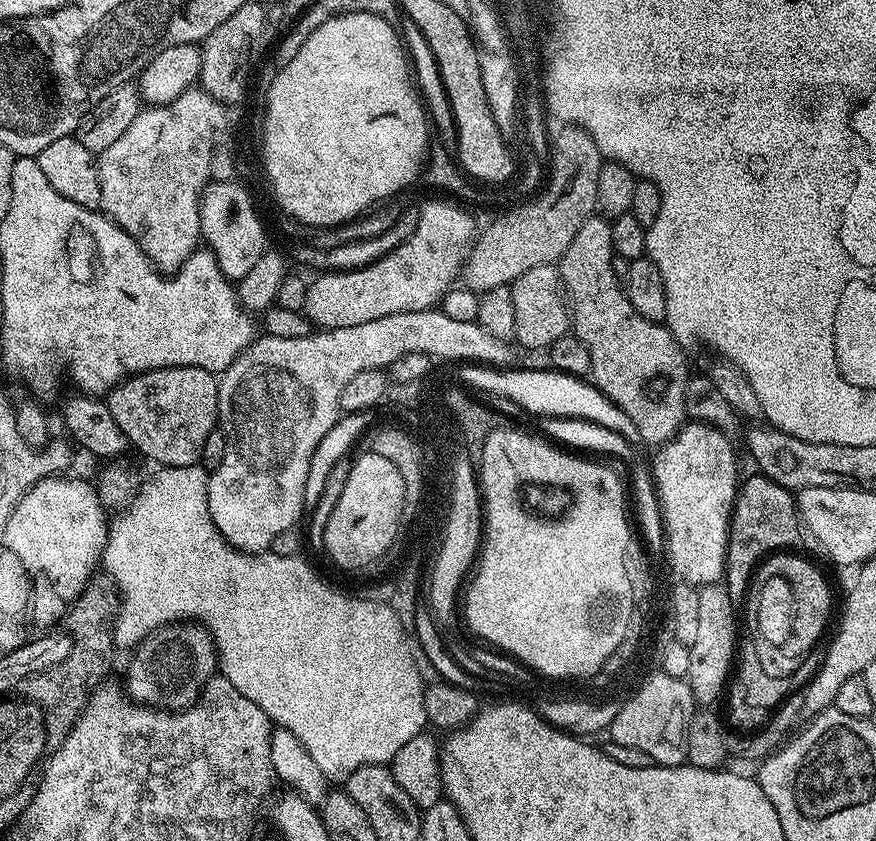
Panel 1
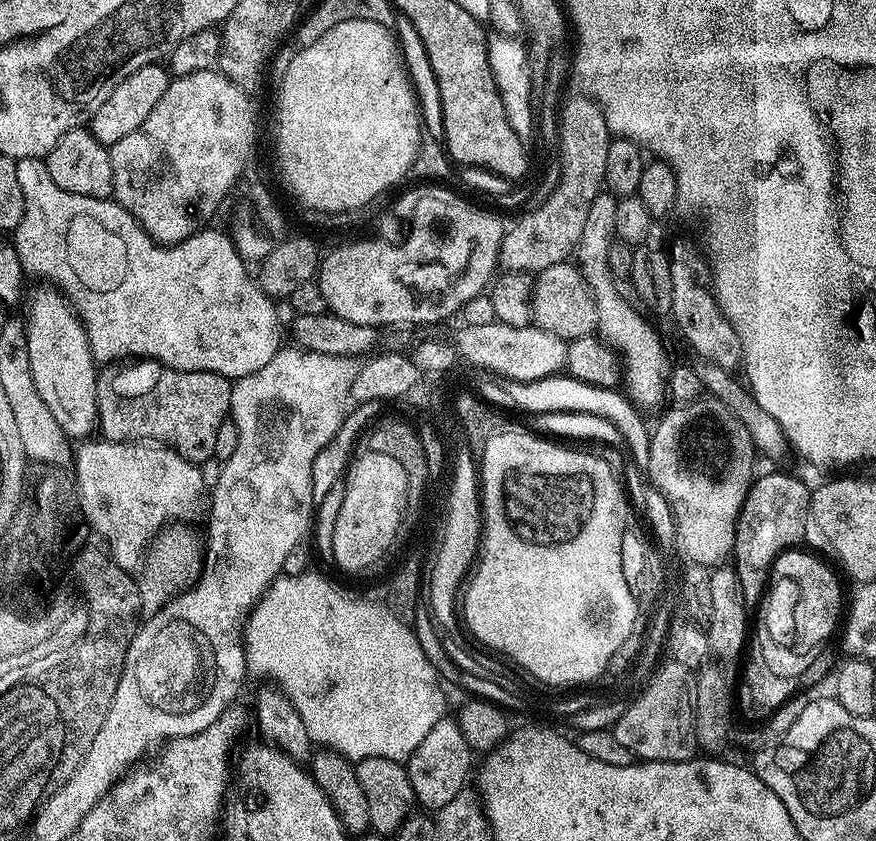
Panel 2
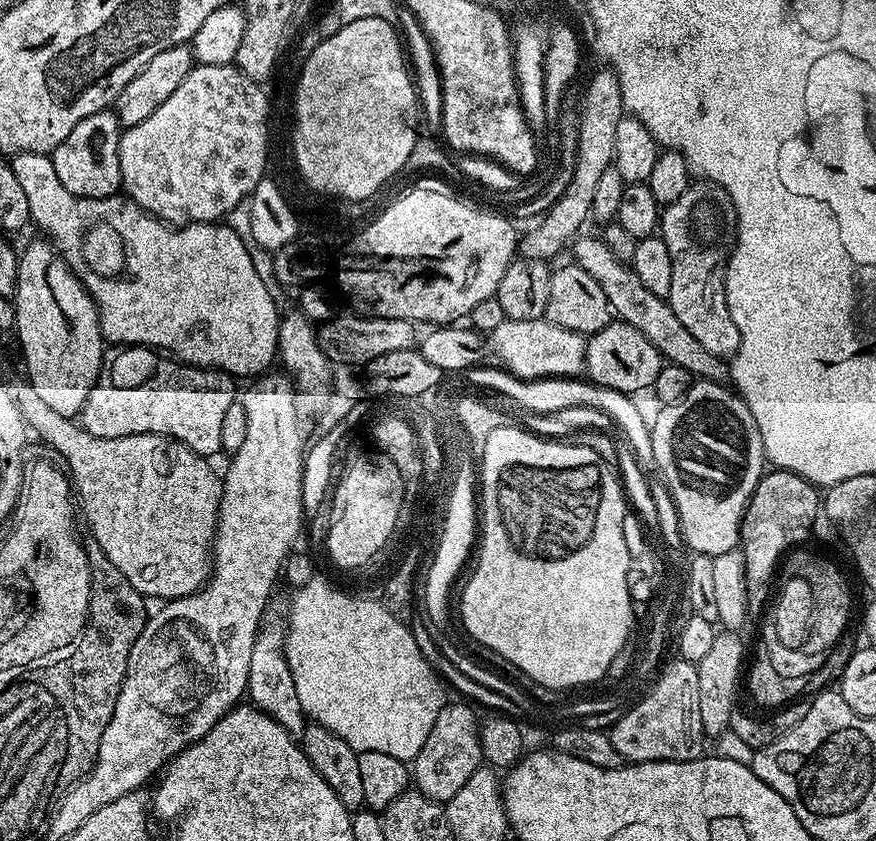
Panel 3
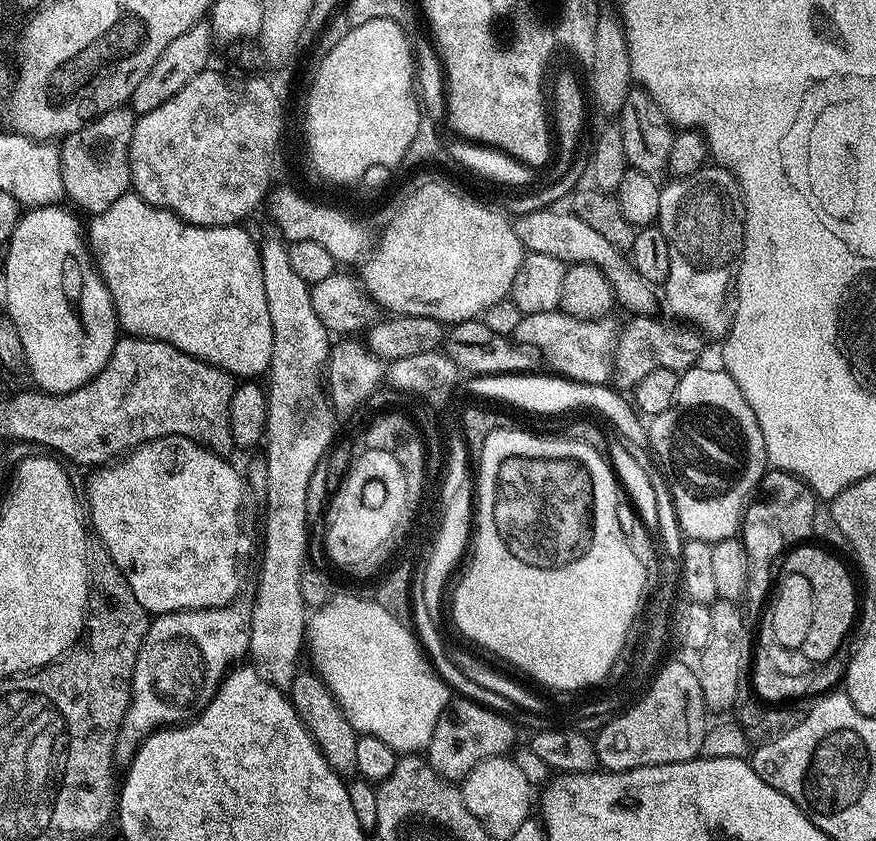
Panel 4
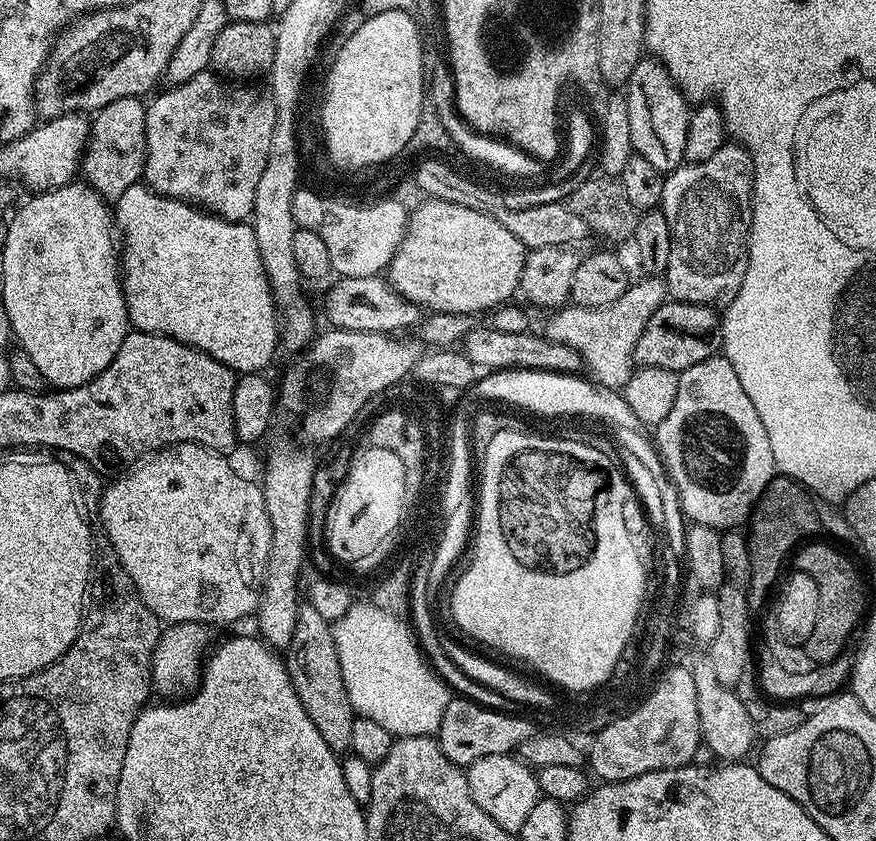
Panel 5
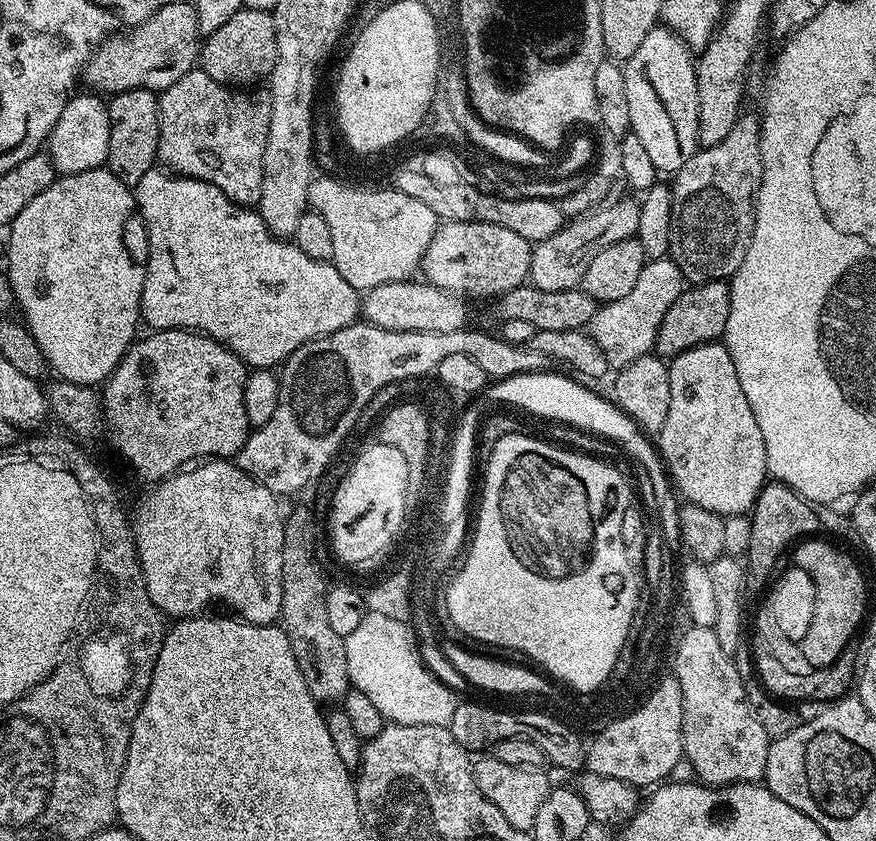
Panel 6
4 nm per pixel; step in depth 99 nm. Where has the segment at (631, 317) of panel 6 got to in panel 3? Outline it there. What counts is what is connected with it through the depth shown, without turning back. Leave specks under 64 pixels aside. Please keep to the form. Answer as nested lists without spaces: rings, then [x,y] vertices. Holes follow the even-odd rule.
[[[547,318],[542,320],[504,320],[490,334],[490,352],[497,356],[499,363],[514,376],[523,380],[538,380],[541,377],[576,378],[584,372],[584,346],[586,340],[581,333],[571,332],[557,324],[551,324]]]

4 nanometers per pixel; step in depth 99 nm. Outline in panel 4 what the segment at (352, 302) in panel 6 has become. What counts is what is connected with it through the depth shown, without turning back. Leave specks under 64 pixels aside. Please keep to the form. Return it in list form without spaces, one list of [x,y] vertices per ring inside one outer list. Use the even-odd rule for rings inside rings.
[[[135,194],[118,198],[118,202],[114,202],[114,206],[110,206],[104,212],[95,213],[89,220],[92,221],[89,222],[88,226],[86,224],[86,243],[96,265],[96,270],[104,279],[104,285],[108,287],[112,295],[117,325],[127,335],[140,336],[143,340],[166,342],[194,358],[213,364],[216,368],[221,368],[223,372],[229,372],[234,378],[260,378],[267,373],[272,357],[270,310],[266,310],[266,290],[262,286],[260,250],[257,241],[252,241],[251,234],[244,229],[244,226],[203,228],[197,224],[187,224],[185,220],[180,219],[172,212],[167,212],[164,208],[155,208],[154,205],[147,204],[142,197]]]

